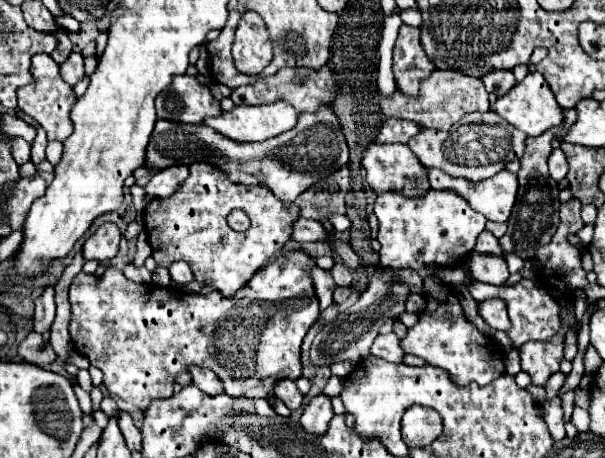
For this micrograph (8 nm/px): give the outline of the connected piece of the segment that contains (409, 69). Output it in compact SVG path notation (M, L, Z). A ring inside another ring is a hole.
M401 25L393 47L393 73L399 91L407 97L419 97L419 85L437 67L421 47L421 31L417 27Z

